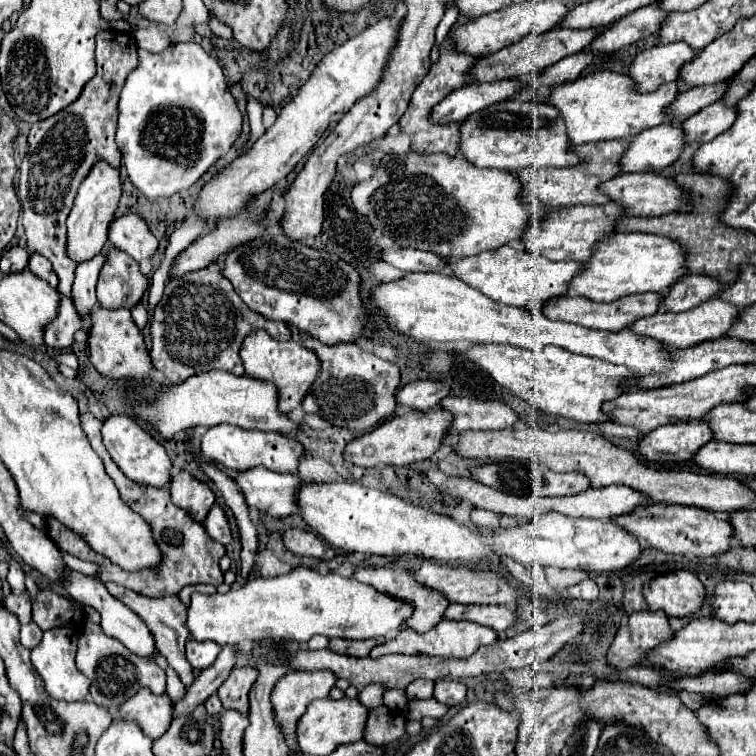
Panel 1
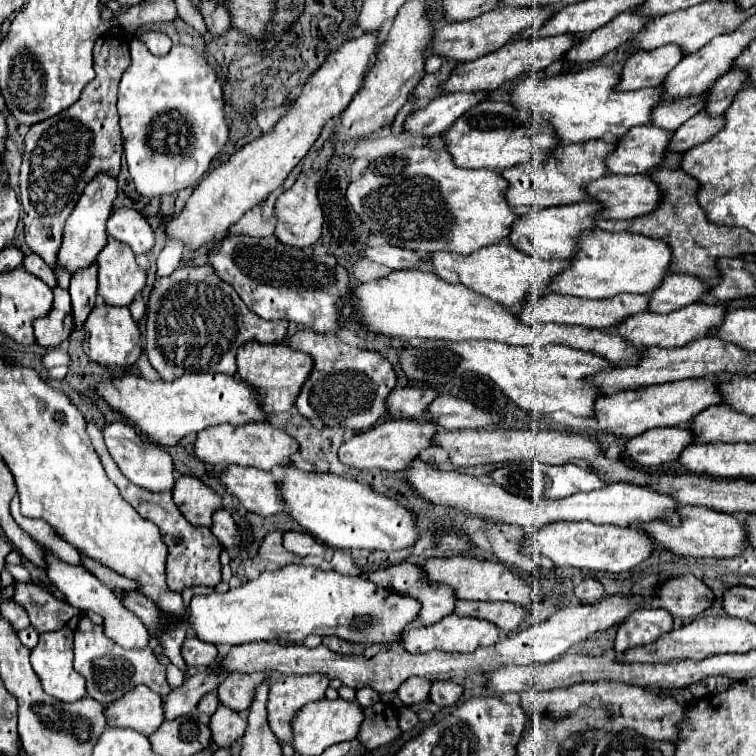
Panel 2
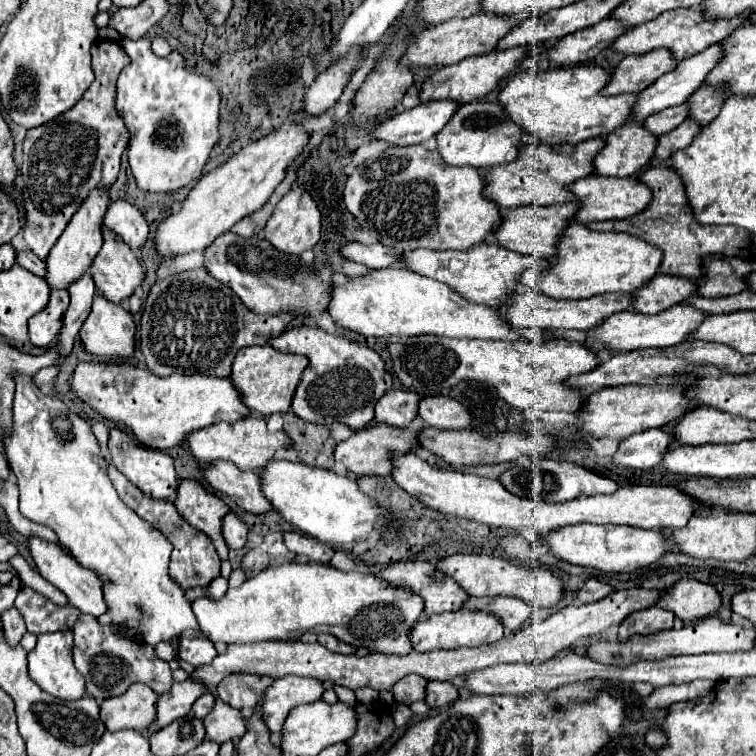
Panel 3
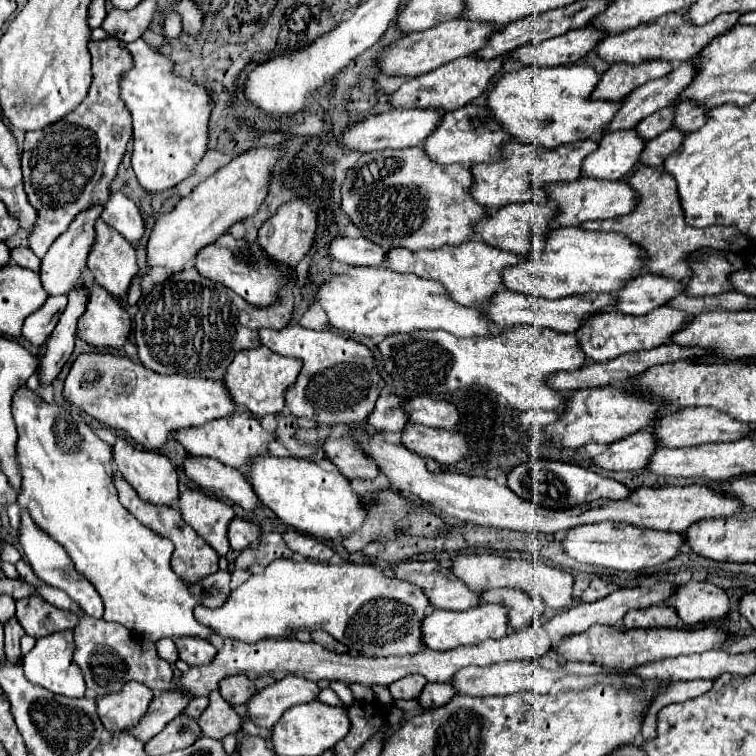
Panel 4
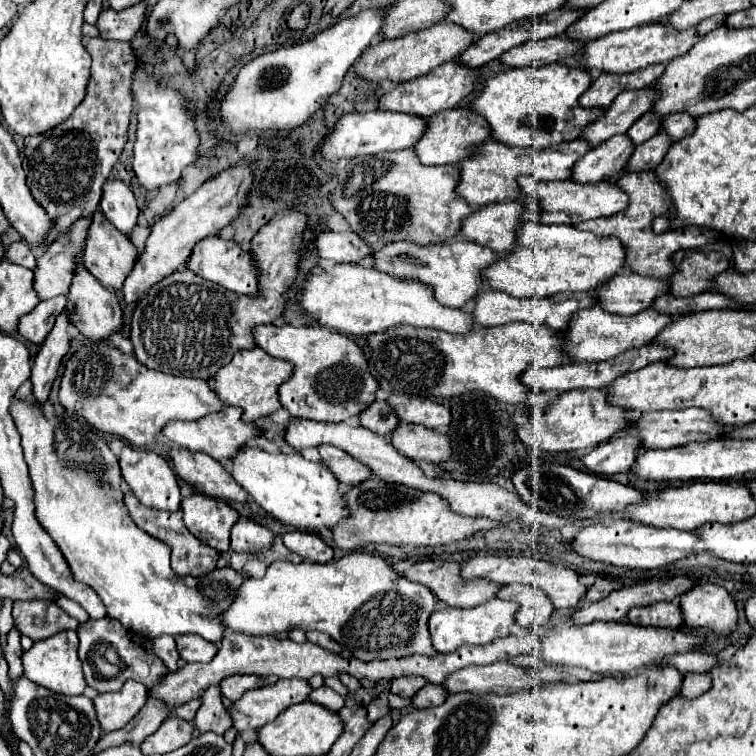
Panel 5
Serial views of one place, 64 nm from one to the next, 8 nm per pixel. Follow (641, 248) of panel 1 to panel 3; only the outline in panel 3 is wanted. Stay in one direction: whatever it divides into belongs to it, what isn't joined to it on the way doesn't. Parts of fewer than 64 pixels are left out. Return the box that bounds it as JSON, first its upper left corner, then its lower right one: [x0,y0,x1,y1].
[520,224,662,298]

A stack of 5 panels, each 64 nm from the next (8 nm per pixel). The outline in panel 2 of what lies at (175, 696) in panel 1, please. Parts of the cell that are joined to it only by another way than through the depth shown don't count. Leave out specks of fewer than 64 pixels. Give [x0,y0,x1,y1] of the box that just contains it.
[166,664,186,689]

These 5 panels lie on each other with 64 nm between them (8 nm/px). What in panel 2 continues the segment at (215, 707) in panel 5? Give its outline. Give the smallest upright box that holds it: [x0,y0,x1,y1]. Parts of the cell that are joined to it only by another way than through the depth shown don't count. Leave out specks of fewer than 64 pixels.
[210,704,246,748]

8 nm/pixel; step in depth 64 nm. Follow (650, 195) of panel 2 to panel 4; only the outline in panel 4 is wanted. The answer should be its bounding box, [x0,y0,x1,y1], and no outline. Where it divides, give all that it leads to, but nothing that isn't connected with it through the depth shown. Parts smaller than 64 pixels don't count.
[548,176,638,226]

